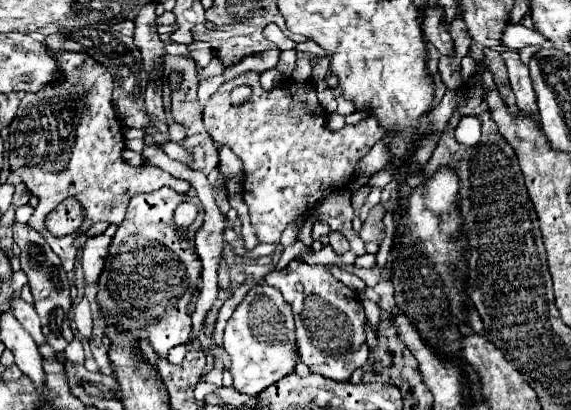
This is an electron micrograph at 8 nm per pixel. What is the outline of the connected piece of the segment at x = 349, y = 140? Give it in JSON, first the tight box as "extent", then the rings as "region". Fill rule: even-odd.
{"extent":[204,72,384,244],"region":[[[244,72],[236,78],[224,82],[218,92],[208,100],[204,108],[204,126],[208,134],[218,144],[228,144],[232,152],[240,158],[244,156],[244,202],[250,210],[250,220],[260,242],[276,244],[288,224],[296,218],[314,216],[314,208],[332,192],[342,190],[354,178],[356,164],[370,152],[370,148],[384,138],[384,128],[380,128],[378,120],[373,116],[360,120],[356,126],[344,126],[342,130],[330,130],[326,126],[324,108],[316,98],[316,90],[312,84],[288,82],[288,86],[276,86],[272,90],[264,90],[260,86],[258,72]],[[236,86],[250,86],[252,94],[240,106],[230,102],[230,92]]]}

